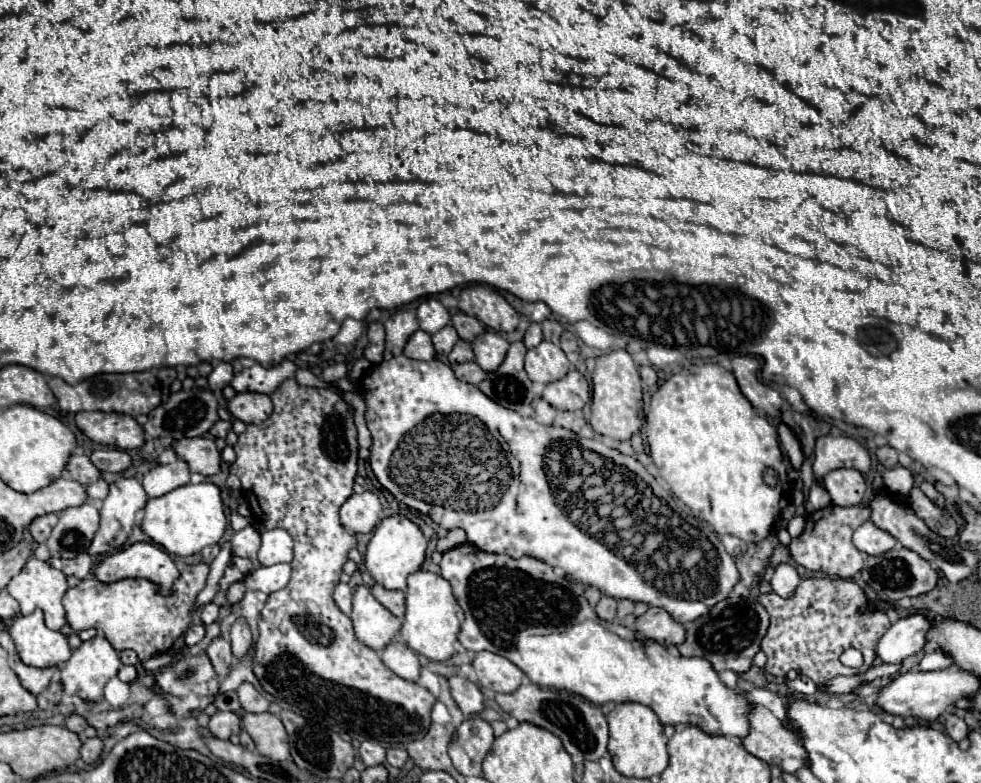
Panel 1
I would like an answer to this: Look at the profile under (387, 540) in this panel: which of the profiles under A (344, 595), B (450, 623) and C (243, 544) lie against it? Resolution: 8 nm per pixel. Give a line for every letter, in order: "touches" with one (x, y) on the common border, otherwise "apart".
A: apart
B: touches (409, 576)
C: apart

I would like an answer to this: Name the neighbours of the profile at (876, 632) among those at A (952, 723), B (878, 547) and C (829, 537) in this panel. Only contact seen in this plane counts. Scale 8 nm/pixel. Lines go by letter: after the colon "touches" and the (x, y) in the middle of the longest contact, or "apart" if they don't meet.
A: apart
B: apart
C: touches (843, 579)

